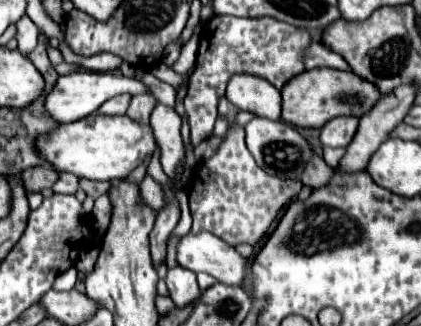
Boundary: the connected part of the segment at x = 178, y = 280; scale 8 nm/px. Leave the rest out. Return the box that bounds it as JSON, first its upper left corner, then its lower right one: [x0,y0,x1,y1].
[166,267,202,309]

